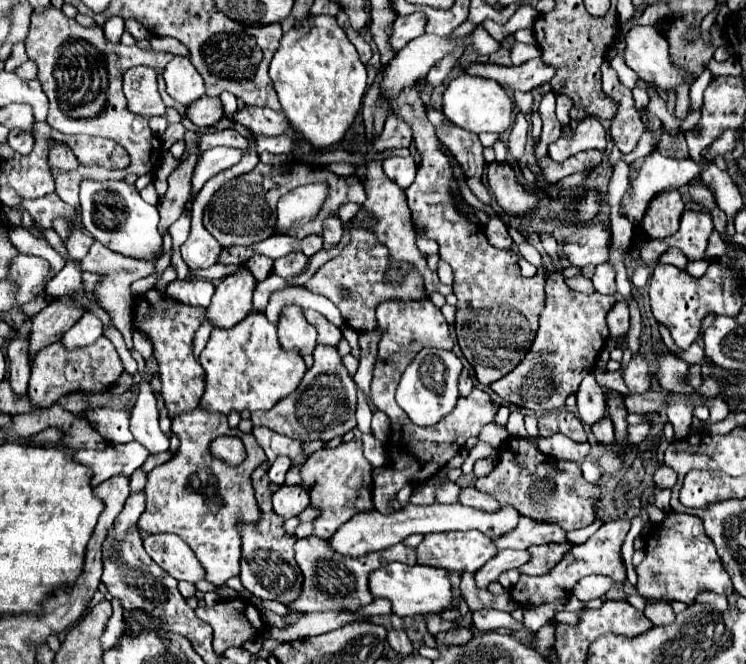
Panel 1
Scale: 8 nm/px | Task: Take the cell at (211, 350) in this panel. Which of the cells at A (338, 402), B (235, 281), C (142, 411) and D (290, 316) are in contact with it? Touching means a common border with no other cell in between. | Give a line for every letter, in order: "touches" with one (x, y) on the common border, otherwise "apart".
A: touches (283, 397)
B: touches (235, 323)
C: apart
D: touches (282, 346)

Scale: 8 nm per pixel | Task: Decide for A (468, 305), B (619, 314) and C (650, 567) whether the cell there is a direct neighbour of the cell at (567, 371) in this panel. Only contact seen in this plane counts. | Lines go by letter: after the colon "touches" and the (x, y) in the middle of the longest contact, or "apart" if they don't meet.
A: touches (534, 334)
B: touches (606, 318)
C: apart

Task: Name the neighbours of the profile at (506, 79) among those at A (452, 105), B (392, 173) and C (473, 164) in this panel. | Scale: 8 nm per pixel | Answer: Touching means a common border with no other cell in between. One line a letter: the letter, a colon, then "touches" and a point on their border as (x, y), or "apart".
A: touches (492, 79)
B: apart
C: apart

